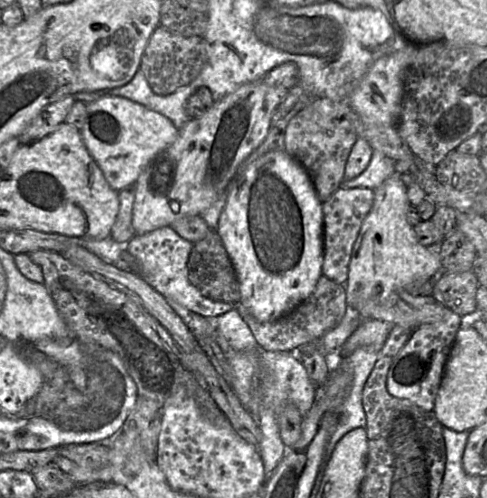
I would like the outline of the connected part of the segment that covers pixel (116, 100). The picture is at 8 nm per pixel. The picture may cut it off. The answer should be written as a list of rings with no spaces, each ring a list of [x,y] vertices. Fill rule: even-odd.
[[[104,96],[87,104],[84,125],[80,130],[83,142],[101,169],[112,189],[119,192],[134,185],[147,164],[177,138],[179,129],[165,116],[145,106],[119,96]]]

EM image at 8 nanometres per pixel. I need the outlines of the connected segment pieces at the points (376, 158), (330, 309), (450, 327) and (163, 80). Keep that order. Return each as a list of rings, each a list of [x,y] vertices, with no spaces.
[[[373,151],[366,169],[357,177],[343,181],[341,186],[345,188],[366,187],[374,190],[395,173],[396,163],[397,161],[384,153]]]
[[[321,275],[312,294],[303,300],[295,309],[279,319],[271,322],[257,320],[242,304],[237,304],[237,310],[248,324],[260,349],[269,351],[291,351],[322,338],[329,330],[342,321],[348,306],[347,292],[344,283]]]
[[[450,311],[447,319],[420,325],[413,330],[408,342],[393,361],[387,379],[389,392],[408,400],[425,410],[434,410],[436,398],[444,376],[447,361],[457,332],[462,327],[462,316]]]
[[[159,25],[144,50],[140,70],[154,93],[169,95],[191,83],[207,61],[207,45],[202,36],[184,37]]]

